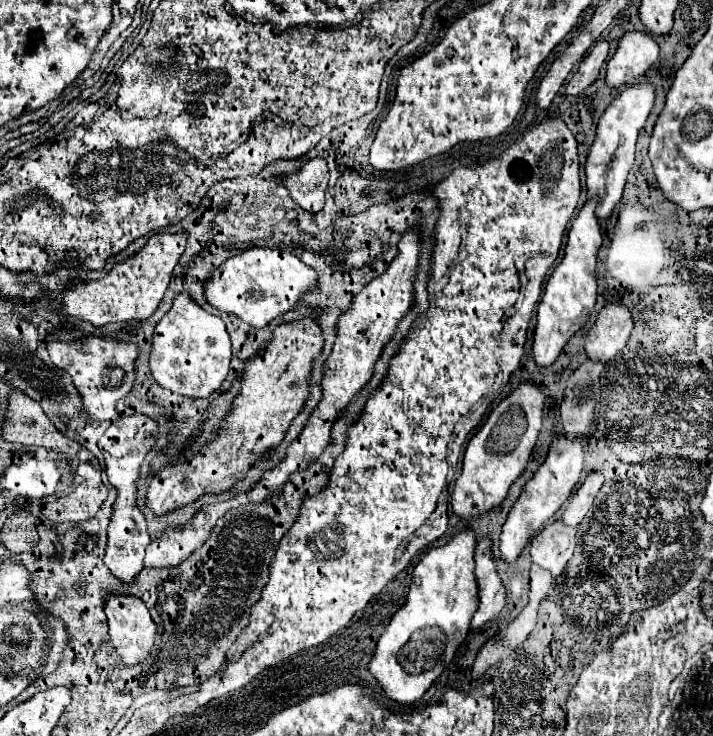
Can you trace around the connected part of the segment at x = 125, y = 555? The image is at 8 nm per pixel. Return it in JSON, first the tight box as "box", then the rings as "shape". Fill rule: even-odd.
{"box":[106,493,150,583],"shape":[[[118,493],[118,499],[114,503],[114,513],[108,525],[108,545],[106,545],[106,567],[110,573],[122,581],[122,583],[136,583],[138,573],[142,571],[142,561],[146,555],[146,547],[150,543],[150,537],[146,533],[146,521],[142,511],[134,503],[132,493]]]}

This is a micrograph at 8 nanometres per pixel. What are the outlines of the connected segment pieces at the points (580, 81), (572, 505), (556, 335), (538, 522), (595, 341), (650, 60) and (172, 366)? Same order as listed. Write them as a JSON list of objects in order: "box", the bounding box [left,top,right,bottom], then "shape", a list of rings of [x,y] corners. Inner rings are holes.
[{"box":[566,41,610,95],"shape":[[[608,41],[596,43],[596,45],[590,49],[588,57],[584,57],[584,59],[580,61],[578,71],[576,71],[576,73],[572,75],[572,79],[568,81],[568,85],[566,85],[566,95],[576,95],[576,93],[580,93],[582,89],[586,89],[588,85],[592,85],[592,83],[596,81],[600,69],[602,69],[608,53],[610,53],[610,43],[608,43]]]},{"box":[562,471,604,527],"shape":[[[592,471],[586,477],[586,481],[576,491],[576,495],[570,499],[570,503],[568,503],[568,507],[566,507],[564,515],[562,515],[564,525],[568,523],[570,527],[578,527],[584,521],[584,517],[590,513],[590,509],[594,505],[594,499],[596,499],[602,483],[604,483],[604,475],[598,473],[598,471]]]},{"box":[532,201,602,367],"shape":[[[586,201],[568,231],[568,243],[564,249],[564,259],[550,275],[540,305],[538,323],[534,329],[532,353],[538,367],[550,367],[562,353],[568,339],[584,325],[594,303],[596,303],[596,255],[602,247],[602,229],[594,215],[594,201]]]},{"box":[500,437,584,563],"shape":[[[564,437],[552,441],[552,447],[546,455],[546,461],[538,467],[534,477],[524,485],[518,501],[512,505],[508,519],[502,527],[500,555],[506,563],[514,563],[522,555],[526,545],[530,545],[530,541],[542,531],[542,527],[546,527],[552,521],[554,513],[570,497],[574,485],[580,481],[582,461],[584,461],[584,449],[582,449],[580,441],[568,441]]]},{"box":[586,305,634,363],"shape":[[[606,305],[586,335],[586,355],[594,363],[610,363],[624,349],[634,323],[624,305]]]},{"box":[606,33,658,89],"shape":[[[626,33],[606,65],[606,85],[612,89],[636,83],[658,59],[658,43],[648,33]]]},{"box":[150,293,230,397],"shape":[[[178,293],[170,311],[154,329],[150,349],[150,373],[158,383],[172,383],[174,393],[208,397],[226,379],[230,365],[230,337],[224,321],[200,307],[190,293]]]}]

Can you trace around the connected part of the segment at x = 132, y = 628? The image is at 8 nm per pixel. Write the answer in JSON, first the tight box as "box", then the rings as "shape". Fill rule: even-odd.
{"box":[104,597,158,667],"shape":[[[110,597],[104,605],[104,611],[110,625],[112,645],[120,655],[122,663],[128,667],[144,663],[156,645],[156,633],[158,633],[158,625],[152,621],[146,605],[136,597]]]}

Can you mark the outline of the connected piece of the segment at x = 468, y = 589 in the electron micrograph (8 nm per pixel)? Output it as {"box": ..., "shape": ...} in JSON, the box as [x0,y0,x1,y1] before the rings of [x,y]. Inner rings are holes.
{"box":[370,529,476,705],"shape":[[[464,529],[444,547],[430,549],[416,565],[408,599],[392,615],[370,661],[370,673],[388,699],[400,705],[416,703],[466,639],[472,611],[476,611],[474,545],[474,533]]]}

